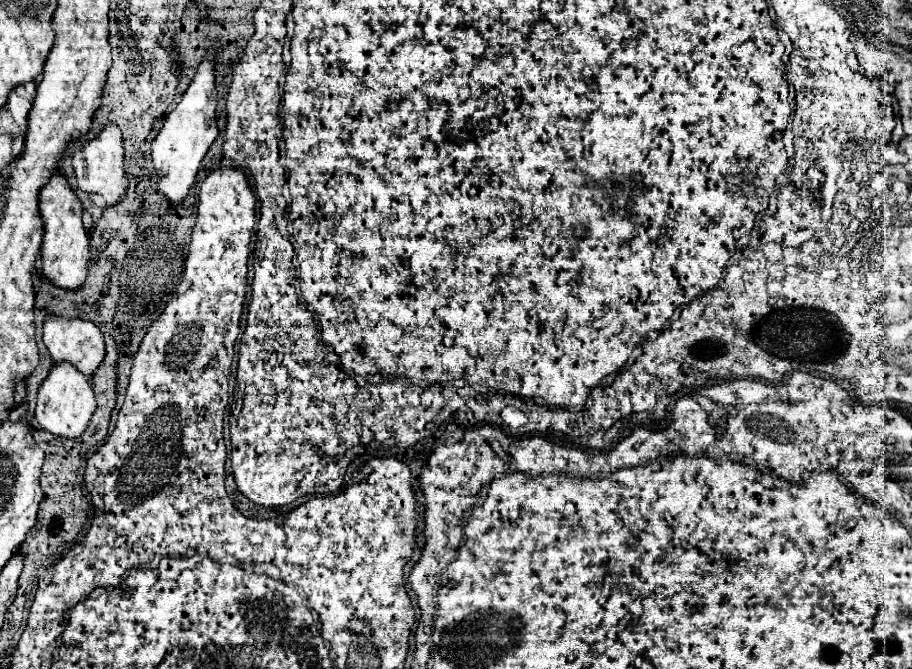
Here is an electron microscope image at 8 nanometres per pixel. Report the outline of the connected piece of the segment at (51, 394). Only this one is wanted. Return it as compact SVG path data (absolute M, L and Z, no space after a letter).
M68 361L54 363L48 377L42 381L38 389L38 405L36 405L38 425L60 437L80 437L88 427L94 409L96 401L90 379L84 373L80 373L76 367L72 367L72 363Z

